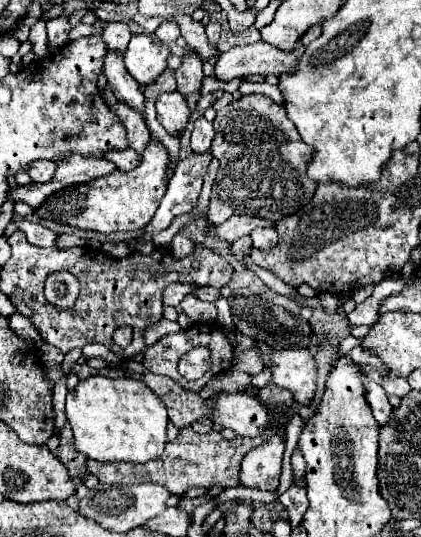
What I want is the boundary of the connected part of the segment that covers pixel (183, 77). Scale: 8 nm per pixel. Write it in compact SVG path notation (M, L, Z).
M190 50L182 56L180 68L176 68L176 80L178 80L178 92L182 92L194 110L196 100L198 100L198 90L202 82L202 58L198 56L196 50Z

